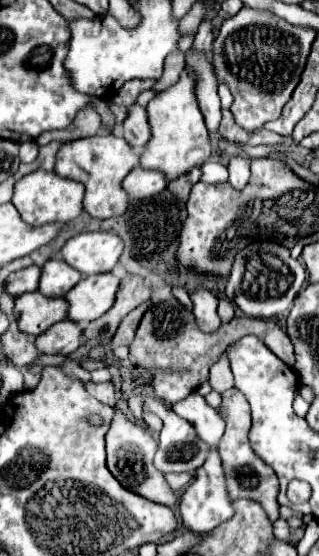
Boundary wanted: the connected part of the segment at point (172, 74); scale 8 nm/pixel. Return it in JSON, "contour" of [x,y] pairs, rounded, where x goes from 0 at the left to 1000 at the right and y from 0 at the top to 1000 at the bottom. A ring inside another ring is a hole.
{"contour":[[[552,92],[552,95],[527,99],[520,110],[514,110],[514,135],[489,146],[489,153],[483,153],[476,164],[502,167],[502,164],[527,160],[539,149],[552,149],[552,142],[564,138],[577,117],[583,117],[583,99],[571,92]]]}

